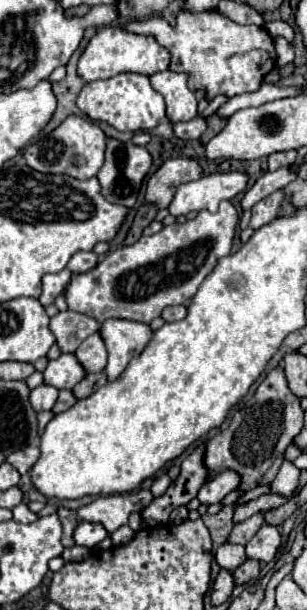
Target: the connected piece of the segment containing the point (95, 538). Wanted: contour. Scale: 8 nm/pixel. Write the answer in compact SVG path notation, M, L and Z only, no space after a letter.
M79 522L73 538L75 538L75 544L79 544L79 546L95 548L107 536L109 536L109 532L101 524L95 524L95 522Z

